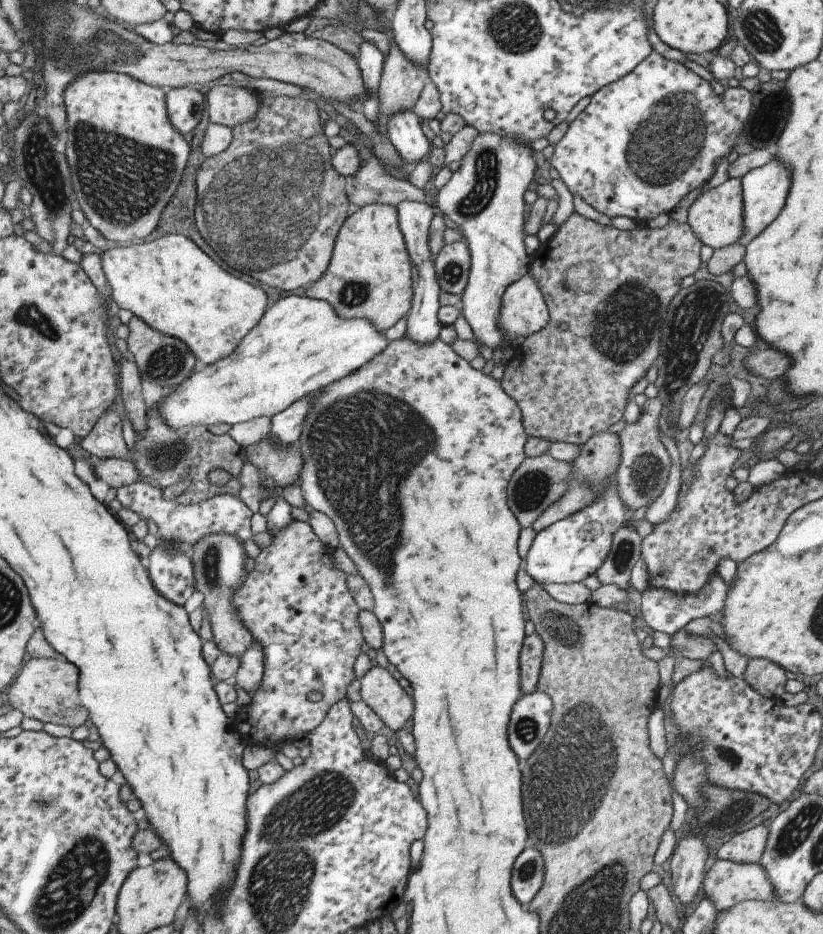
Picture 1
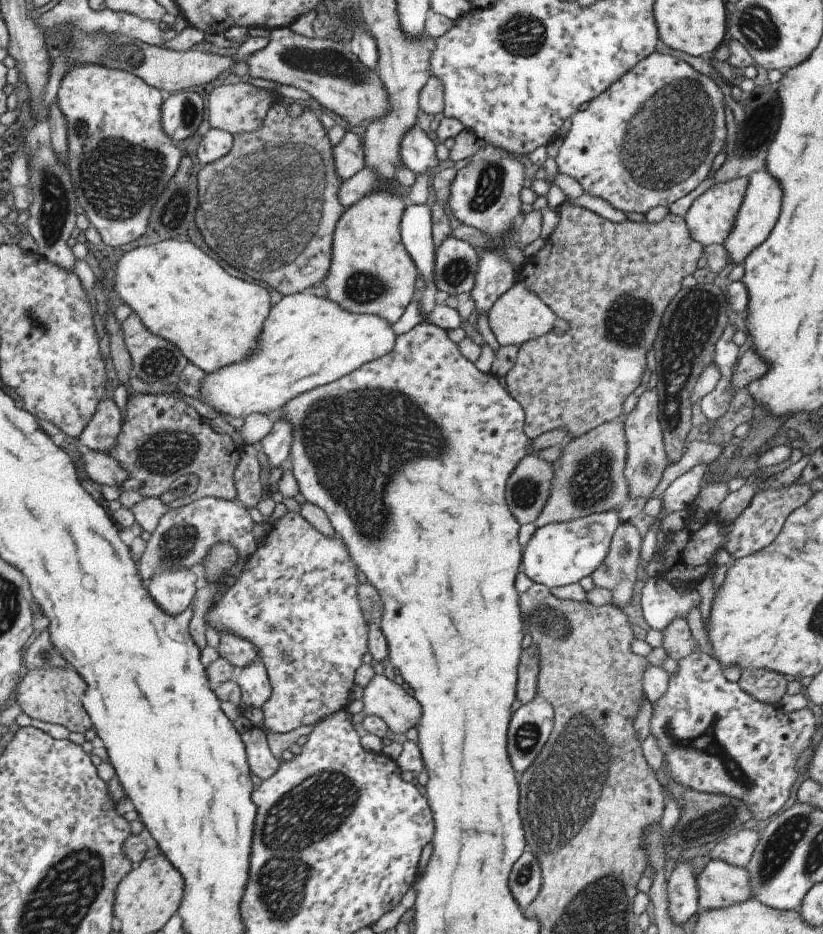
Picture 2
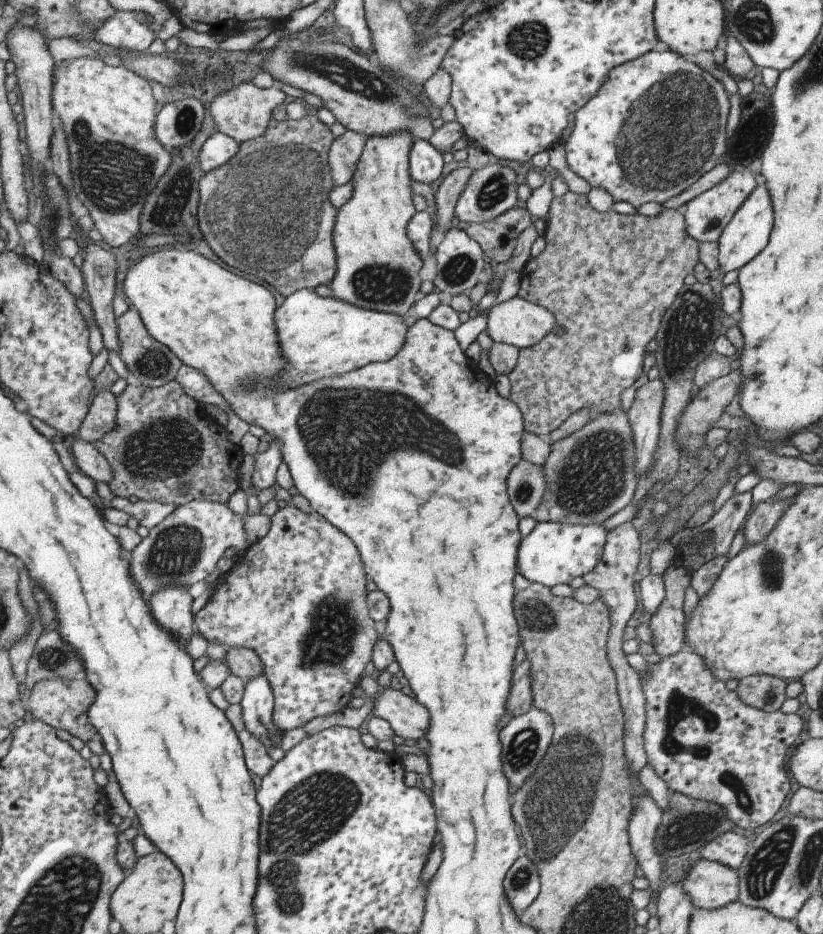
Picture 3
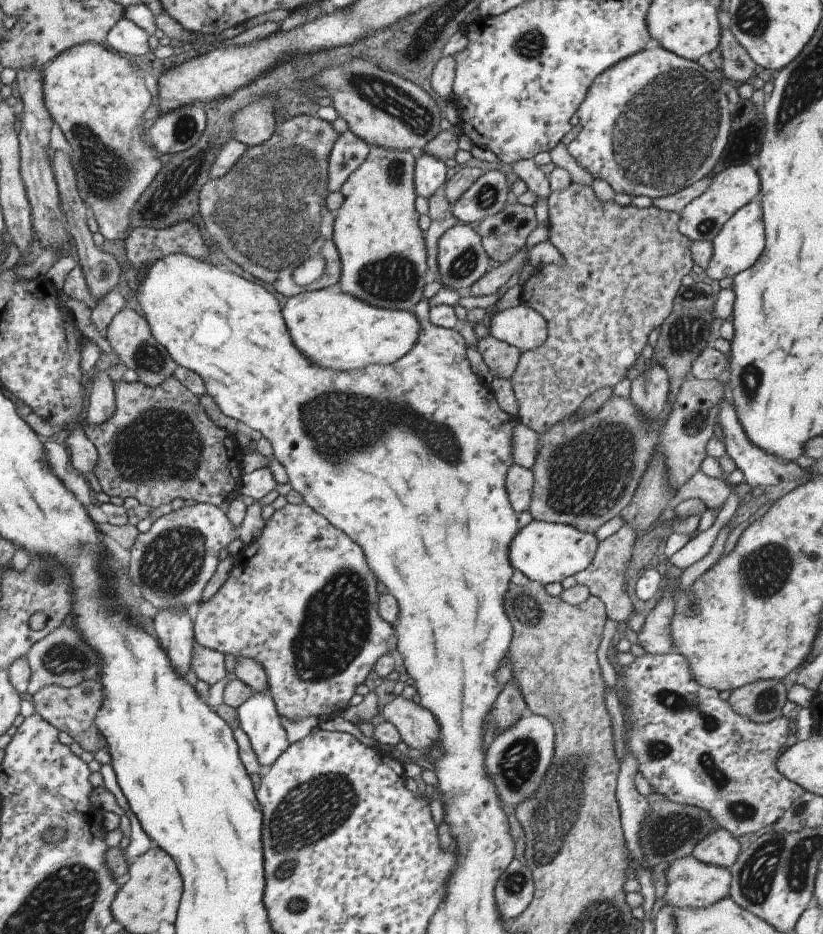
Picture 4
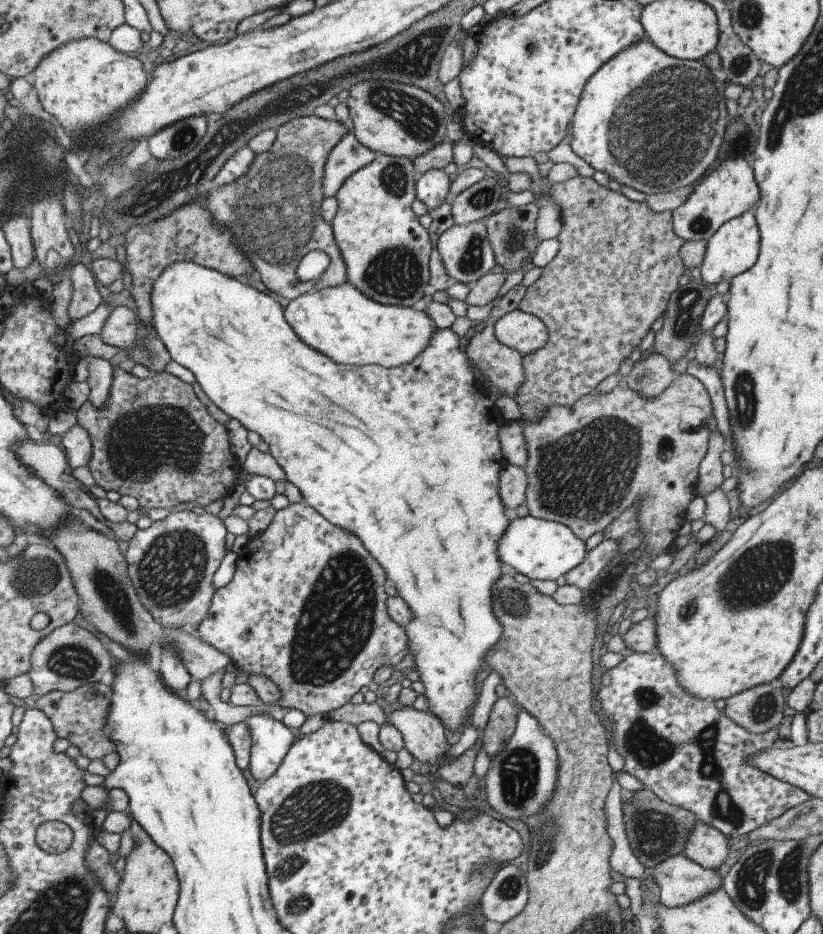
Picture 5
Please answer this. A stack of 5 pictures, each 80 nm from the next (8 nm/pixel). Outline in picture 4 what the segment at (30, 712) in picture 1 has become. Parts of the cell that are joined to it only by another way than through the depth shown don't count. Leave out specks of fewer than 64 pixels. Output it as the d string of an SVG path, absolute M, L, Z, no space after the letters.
M83 681L71 688L61 688L57 685L42 686L32 696L34 712L37 713L45 722L54 726L58 731L65 732L79 746L87 752L97 752L106 745L103 735L97 730L94 718L95 713L101 706L103 700L103 686L99 682Z

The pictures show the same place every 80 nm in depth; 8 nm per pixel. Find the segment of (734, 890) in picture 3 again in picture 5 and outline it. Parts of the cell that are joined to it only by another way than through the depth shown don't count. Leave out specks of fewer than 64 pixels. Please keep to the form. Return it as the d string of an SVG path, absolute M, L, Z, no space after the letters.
M681 853L652 866L652 877L659 888L658 902L666 907L689 904L721 887L717 870L704 869Z

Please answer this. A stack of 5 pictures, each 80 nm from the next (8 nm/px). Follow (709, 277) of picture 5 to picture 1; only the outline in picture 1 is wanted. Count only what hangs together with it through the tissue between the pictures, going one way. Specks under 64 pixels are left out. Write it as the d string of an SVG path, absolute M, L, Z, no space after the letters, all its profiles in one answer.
M773 158L763 166L747 171L739 180L742 190L742 237L735 243L745 246L750 240L753 240L758 234L761 234L773 220L779 210L783 208L785 194L789 190L789 172L779 166L778 159Z

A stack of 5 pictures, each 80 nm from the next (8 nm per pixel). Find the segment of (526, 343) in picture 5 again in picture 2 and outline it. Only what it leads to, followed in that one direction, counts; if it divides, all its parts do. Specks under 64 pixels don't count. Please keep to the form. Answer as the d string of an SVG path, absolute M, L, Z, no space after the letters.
M520 279L517 284L497 298L487 312L487 324L499 346L519 346L543 336L552 331L556 319L551 309L545 306L535 293L527 289Z

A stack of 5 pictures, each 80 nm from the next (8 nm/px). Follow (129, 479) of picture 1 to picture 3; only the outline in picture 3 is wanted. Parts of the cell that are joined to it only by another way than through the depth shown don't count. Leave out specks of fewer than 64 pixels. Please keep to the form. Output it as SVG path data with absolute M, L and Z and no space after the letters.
M76 438L72 442L71 450L74 463L85 476L105 483L113 477L105 458L90 442Z

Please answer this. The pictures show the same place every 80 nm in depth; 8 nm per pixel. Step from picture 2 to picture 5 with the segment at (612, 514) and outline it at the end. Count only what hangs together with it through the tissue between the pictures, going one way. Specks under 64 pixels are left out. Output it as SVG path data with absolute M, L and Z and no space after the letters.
M531 515L512 516L505 533L496 544L499 560L529 580L554 581L574 569L586 556L584 541L579 540L564 524L536 519Z

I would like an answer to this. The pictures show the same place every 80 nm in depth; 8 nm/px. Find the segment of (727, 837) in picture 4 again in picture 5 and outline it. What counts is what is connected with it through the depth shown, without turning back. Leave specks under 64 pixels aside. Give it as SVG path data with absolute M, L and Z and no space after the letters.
M695 823L687 832L682 854L704 869L723 864L729 847L727 839L712 826Z

